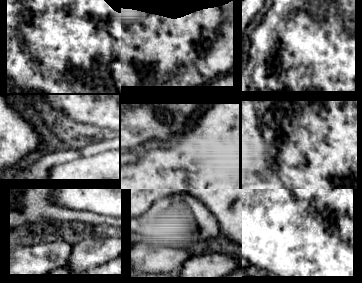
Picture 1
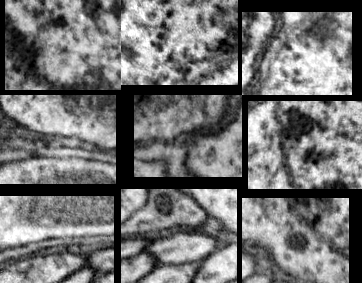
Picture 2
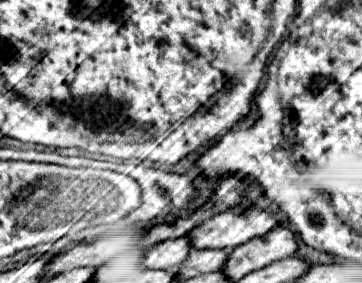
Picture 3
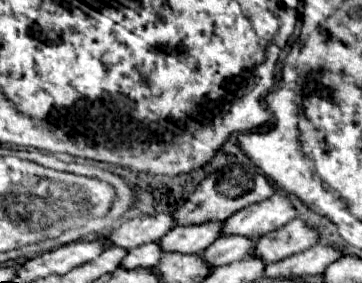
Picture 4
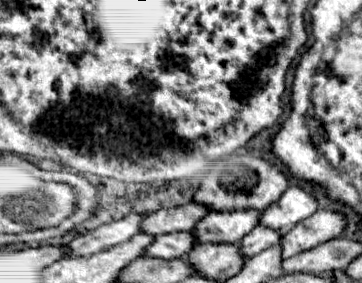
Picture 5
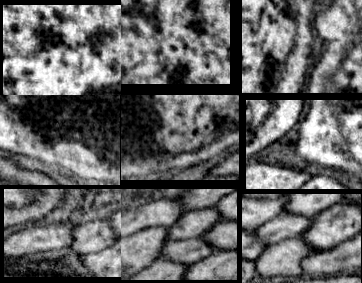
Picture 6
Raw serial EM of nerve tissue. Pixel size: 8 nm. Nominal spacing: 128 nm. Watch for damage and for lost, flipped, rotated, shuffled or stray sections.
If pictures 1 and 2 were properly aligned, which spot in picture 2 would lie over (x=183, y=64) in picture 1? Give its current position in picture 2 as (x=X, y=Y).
(x=187, y=63)

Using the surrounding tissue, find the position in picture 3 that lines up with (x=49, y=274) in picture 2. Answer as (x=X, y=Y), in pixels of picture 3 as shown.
(x=60, y=269)

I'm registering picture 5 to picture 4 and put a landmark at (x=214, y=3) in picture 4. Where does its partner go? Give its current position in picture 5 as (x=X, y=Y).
(x=210, y=4)

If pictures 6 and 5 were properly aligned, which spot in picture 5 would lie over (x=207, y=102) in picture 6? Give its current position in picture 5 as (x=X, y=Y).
(x=212, y=107)

